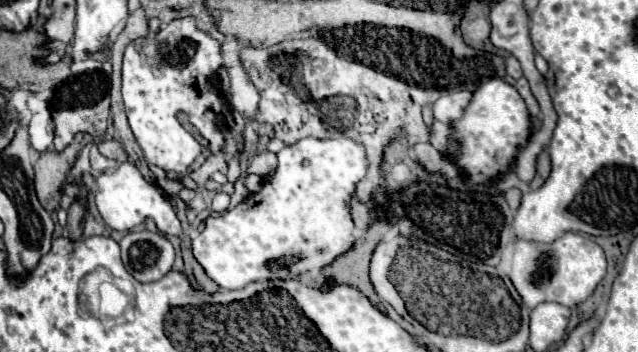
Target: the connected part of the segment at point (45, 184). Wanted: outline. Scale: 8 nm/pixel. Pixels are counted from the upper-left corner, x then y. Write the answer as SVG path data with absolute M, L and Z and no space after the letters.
M79 133L63 153L43 153L35 163L35 191L39 203L51 213L59 209L61 189L65 185L69 169L75 165L81 149L91 143L93 137Z

